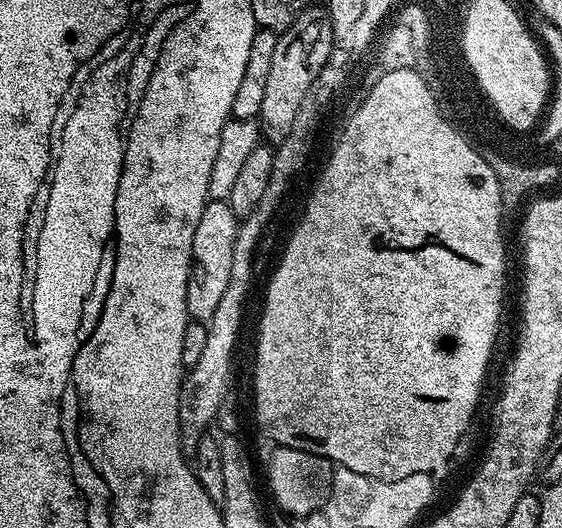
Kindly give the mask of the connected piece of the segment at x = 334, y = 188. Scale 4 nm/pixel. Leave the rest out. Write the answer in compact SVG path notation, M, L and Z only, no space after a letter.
M415 68L406 70L393 70L391 74L385 76L377 75L376 81L372 84L372 89L364 96L364 101L352 112L352 117L344 124L344 129L340 132L340 137L336 140L336 145L332 148L332 153L328 156L328 161L324 164L324 169L320 172L320 177L316 180L316 185L312 188L312 193L308 196L308 201L304 204L304 213L300 216L300 221L296 224L296 229L288 236L288 241L284 244L284 253L280 256L280 265L272 272L272 277L268 280L268 289L264 292L264 313L260 316L260 333L254 336L254 343L264 350L264 368L251 376L256 382L250 386L250 392L256 395L254 404L259 408L264 408L264 425L269 432L278 434L278 445L292 446L297 444L306 449L311 455L320 456L324 452L325 461L331 462L334 458L343 458L345 463L355 468L357 471L366 472L373 475L384 475L385 478L394 478L395 475L407 475L408 472L423 472L426 467L433 470L444 468L448 464L448 459L456 452L456 447L460 444L460 439L464 436L464 431L472 424L472 415L476 412L476 403L480 400L480 387L484 384L484 375L488 372L488 359L492 356L492 347L496 344L496 331L500 328L500 311L504 308L504 236L500 233L500 183L490 166L479 156L479 154L466 146L463 142L458 142L455 134L450 134L450 129L442 126L439 118L434 118L432 103L429 101L430 93L427 85L421 79Z

